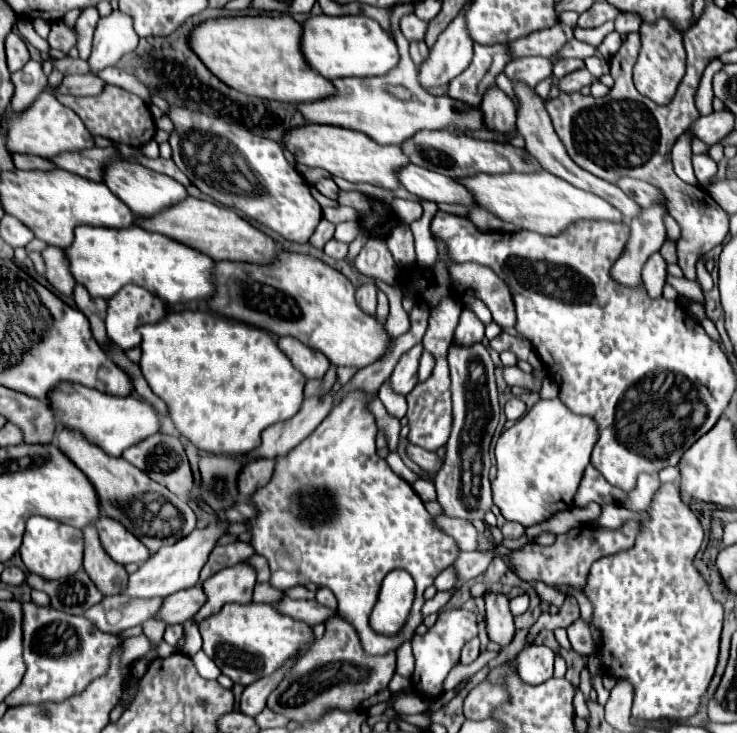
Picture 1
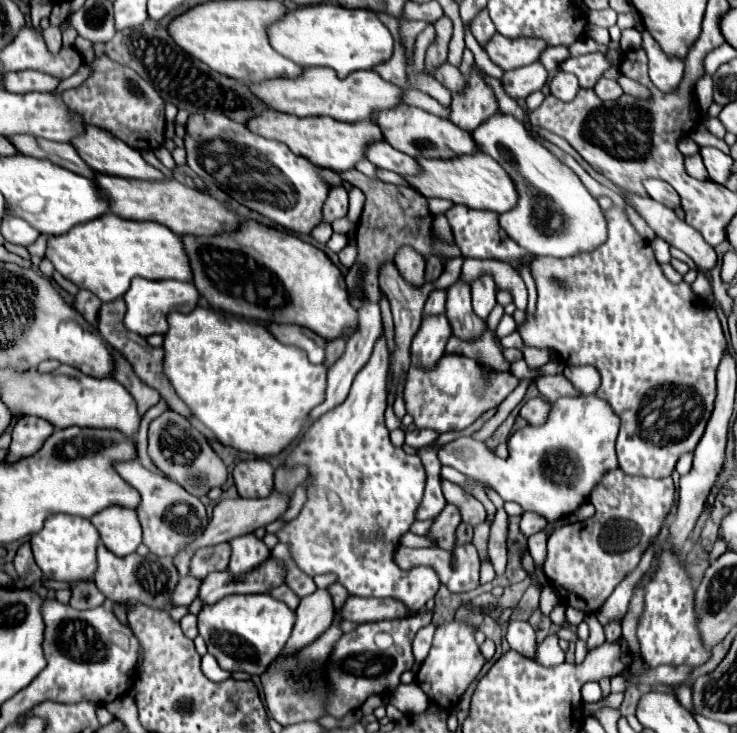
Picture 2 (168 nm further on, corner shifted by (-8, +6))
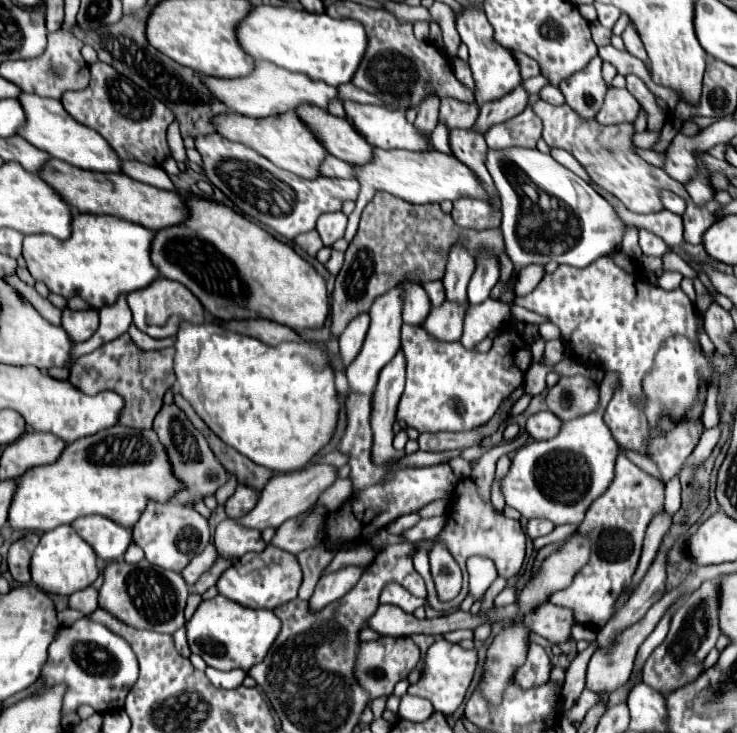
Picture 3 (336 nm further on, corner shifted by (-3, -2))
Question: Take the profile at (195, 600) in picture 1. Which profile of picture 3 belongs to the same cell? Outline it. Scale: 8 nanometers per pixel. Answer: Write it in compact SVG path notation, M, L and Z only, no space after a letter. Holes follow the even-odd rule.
M267 546L263 552L249 552L243 560L227 568L217 580L217 592L229 600L235 600L249 608L277 608L283 602L289 602L297 596L301 584L301 568L293 554L283 552L275 546Z

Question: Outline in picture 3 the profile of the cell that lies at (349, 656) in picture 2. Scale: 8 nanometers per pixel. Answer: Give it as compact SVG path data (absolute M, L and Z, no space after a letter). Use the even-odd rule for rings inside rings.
M381 636L375 642L361 642L359 644L353 676L355 676L357 684L369 694L369 700L375 700L375 698L391 696L393 694L393 686L399 680L407 678L407 674L415 668L417 662L419 662L419 648L417 648L417 644L411 638Z

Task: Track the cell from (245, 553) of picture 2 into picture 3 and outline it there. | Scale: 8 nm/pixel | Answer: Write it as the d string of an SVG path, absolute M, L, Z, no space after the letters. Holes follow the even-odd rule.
M223 520L217 526L215 538L213 538L219 556L225 560L239 560L247 552L263 552L267 544L261 538L261 532L255 532L251 528L239 528L233 520Z

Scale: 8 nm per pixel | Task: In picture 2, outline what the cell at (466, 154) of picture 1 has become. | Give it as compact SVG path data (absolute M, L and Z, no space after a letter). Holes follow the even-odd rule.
M402 104L400 108L390 108L388 112L376 116L374 122L380 126L380 130L384 132L384 140L390 146L412 158L456 158L460 154L472 154L478 150L476 142L468 132L460 130L450 120L434 116L416 106Z

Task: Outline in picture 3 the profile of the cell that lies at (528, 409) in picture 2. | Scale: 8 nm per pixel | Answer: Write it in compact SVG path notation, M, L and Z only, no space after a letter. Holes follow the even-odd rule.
M549 410L547 412L537 412L537 414L527 418L525 432L533 440L547 440L547 438L555 436L555 432L559 432L559 424L561 424L561 420L553 412L549 412Z

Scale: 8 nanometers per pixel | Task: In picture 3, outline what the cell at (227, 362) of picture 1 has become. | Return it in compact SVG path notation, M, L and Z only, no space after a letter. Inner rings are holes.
M181 322L175 336L179 394L231 448L259 466L293 472L329 440L337 424L337 390L325 350L311 342L267 346L215 322Z

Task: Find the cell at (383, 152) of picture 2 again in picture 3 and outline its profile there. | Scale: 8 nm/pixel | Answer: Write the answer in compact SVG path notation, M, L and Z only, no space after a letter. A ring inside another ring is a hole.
M303 108L303 112L297 114L309 122L309 128L313 126L315 132L323 136L323 144L327 144L327 152L333 156L355 166L363 166L373 160L373 146L355 132L351 122L335 118L329 112L315 112L315 108Z

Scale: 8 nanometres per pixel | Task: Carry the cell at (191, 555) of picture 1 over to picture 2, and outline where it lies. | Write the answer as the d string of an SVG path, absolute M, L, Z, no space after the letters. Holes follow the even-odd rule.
M272 490L268 498L258 498L258 500L244 500L244 498L236 498L236 500L220 500L214 508L214 516L208 524L208 528L204 530L204 534L192 544L188 546L184 552L180 552L176 558L174 558L174 566L178 568L178 572L182 576L188 574L188 564L190 564L190 558L194 556L194 552L202 546L212 546L212 544L220 544L220 542L228 542L236 536L242 536L242 534L248 534L248 532L254 532L256 528L262 528L274 520L278 520L286 510L288 510L288 502L290 502L290 496L278 492L278 490Z

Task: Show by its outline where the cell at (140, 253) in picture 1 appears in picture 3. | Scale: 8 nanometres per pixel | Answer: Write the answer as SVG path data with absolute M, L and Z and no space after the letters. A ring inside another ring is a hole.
M75 214L71 238L57 240L49 234L33 234L23 240L23 256L35 280L43 280L47 288L63 298L79 296L95 310L115 304L121 294L129 294L155 282L161 272L151 262L151 242L155 232L139 228L127 220L111 220L109 216Z

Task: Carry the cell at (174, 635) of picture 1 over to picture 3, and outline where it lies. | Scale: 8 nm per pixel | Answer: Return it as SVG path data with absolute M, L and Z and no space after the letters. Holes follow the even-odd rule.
M179 628L179 630L173 634L173 638L175 638L175 648L179 650L179 654L183 654L183 656L189 656L189 646L187 646L185 628Z

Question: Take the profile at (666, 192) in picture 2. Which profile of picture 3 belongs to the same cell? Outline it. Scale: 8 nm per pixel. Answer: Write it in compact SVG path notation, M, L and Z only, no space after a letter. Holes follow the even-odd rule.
M663 190L663 192L661 192L661 202L663 202L663 208L667 208L667 210L671 210L671 212L675 212L675 214L681 214L683 208L685 208L683 198L675 196L675 194L669 192L669 190Z

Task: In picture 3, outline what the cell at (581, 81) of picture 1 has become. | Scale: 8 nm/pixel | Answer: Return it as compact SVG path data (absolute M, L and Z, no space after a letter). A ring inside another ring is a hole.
M545 86L541 92L541 98L545 100L545 102L549 102L549 104L553 104L553 106L561 106L561 104L565 104L565 96L563 96L563 92L557 88L557 86Z

